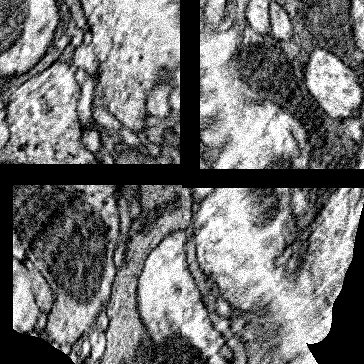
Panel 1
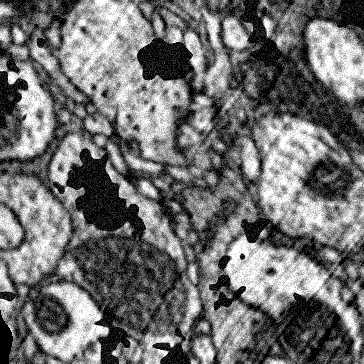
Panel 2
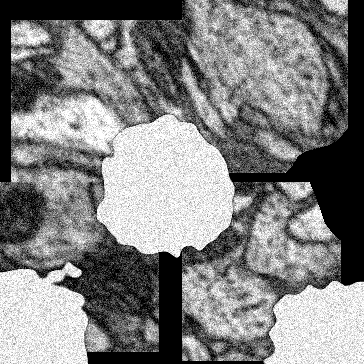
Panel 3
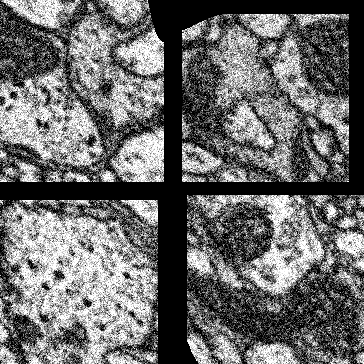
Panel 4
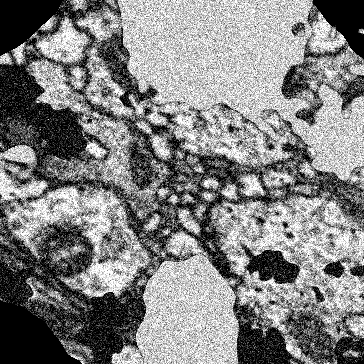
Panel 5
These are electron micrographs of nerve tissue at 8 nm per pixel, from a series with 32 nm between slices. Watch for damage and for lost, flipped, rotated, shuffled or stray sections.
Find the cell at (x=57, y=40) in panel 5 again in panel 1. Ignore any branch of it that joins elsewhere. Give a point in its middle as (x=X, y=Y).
(x=98, y=342)

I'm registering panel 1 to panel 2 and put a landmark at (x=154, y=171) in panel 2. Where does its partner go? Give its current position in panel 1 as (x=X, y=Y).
(x=108, y=126)

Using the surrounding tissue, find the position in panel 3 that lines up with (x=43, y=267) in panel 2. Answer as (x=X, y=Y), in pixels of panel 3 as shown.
(x=262, y=215)

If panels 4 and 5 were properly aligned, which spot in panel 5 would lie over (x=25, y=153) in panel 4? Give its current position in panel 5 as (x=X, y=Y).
(x=221, y=161)

